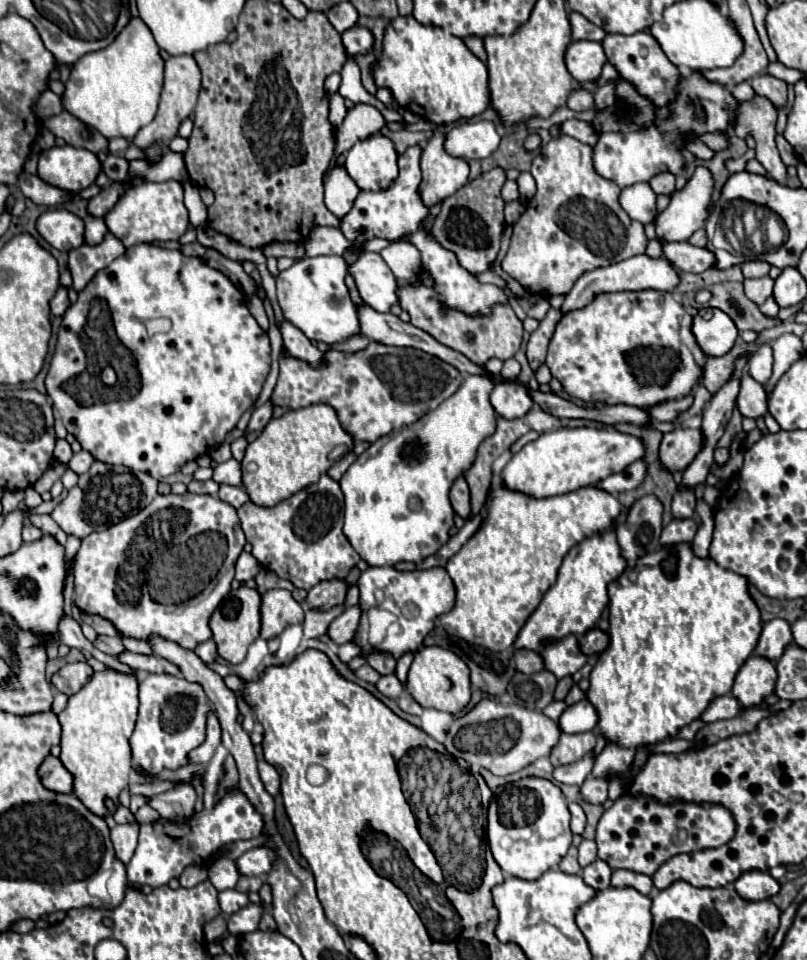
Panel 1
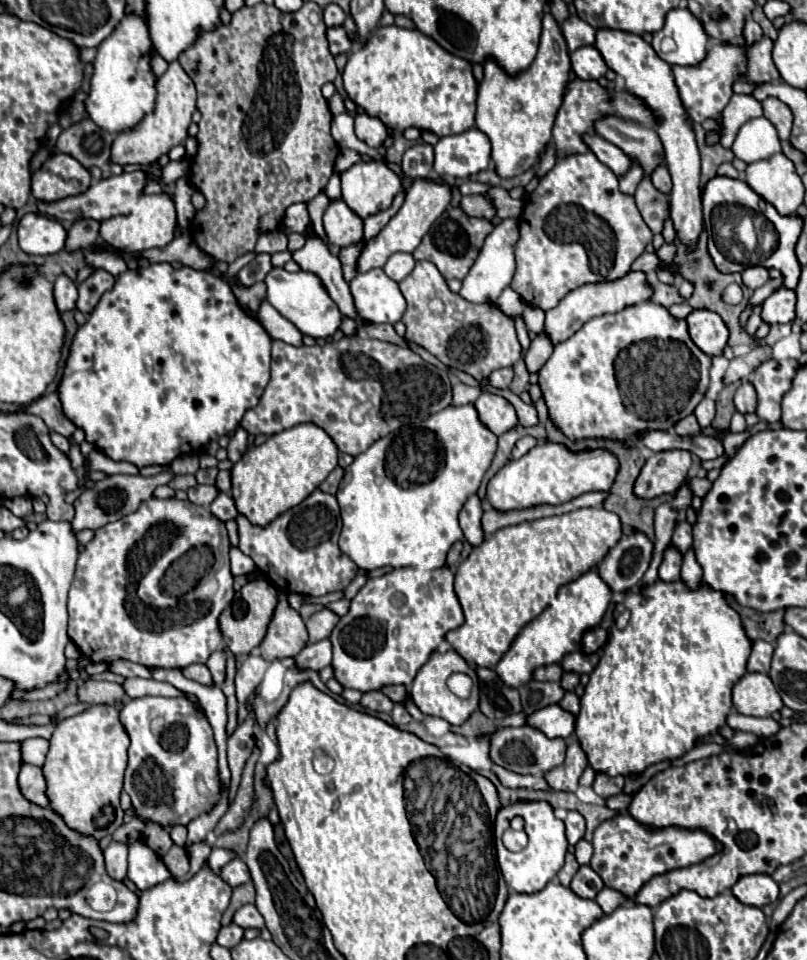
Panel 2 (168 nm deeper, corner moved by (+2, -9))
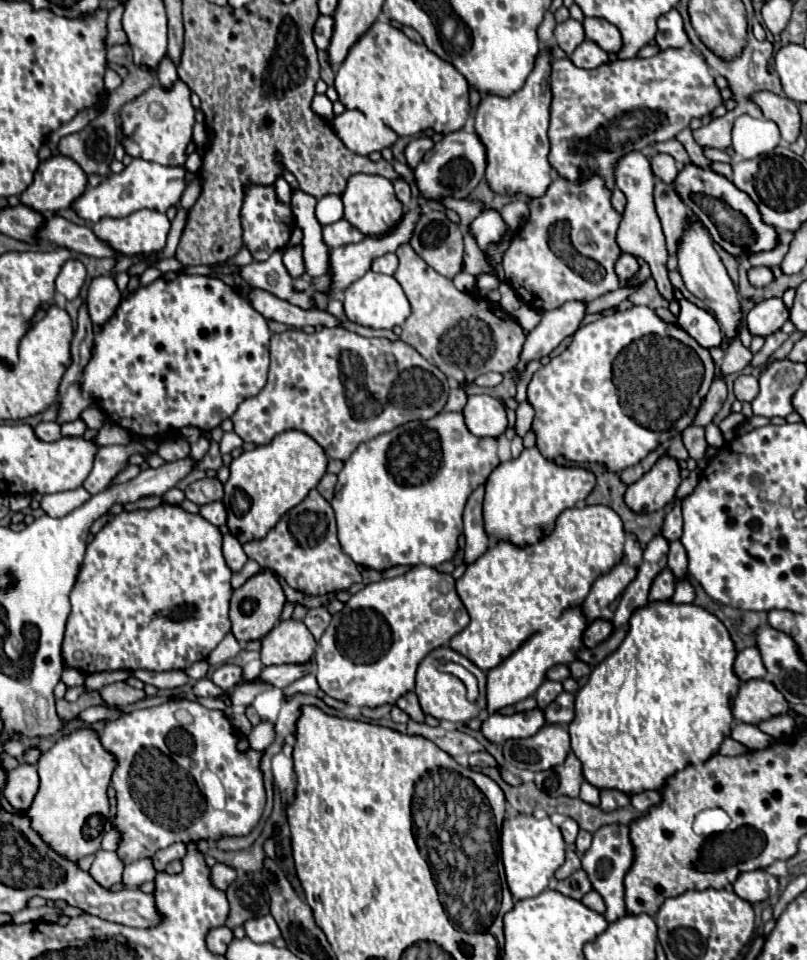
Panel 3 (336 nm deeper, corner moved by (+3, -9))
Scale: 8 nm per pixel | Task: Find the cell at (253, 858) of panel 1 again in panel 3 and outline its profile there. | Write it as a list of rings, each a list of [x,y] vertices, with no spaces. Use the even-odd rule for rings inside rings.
[[[216,863],[216,865],[212,867],[212,883],[214,883],[218,889],[226,891],[228,885],[230,885],[234,879],[236,879],[236,871],[232,871],[232,867],[228,867],[228,865],[224,865],[224,863]]]

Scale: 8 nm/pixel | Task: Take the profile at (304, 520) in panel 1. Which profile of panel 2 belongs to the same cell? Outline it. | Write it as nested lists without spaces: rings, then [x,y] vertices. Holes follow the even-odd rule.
[[[315,489],[305,501],[279,515],[267,527],[255,527],[243,515],[237,517],[237,525],[239,549],[249,555],[257,569],[283,593],[319,597],[329,591],[343,591],[359,573],[359,567],[337,547],[341,533],[337,499],[321,489]]]

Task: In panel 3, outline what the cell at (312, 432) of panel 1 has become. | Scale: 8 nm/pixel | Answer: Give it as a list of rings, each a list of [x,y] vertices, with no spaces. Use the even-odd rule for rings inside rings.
[[[284,431],[276,435],[268,445],[260,445],[242,453],[230,463],[230,479],[224,483],[224,505],[228,511],[230,533],[240,541],[252,541],[266,537],[266,533],[278,523],[278,519],[292,507],[296,507],[310,489],[318,485],[328,467],[328,455],[324,449],[304,431]]]

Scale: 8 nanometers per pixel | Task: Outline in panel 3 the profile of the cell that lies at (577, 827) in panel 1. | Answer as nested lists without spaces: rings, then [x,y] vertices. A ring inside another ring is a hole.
[[[566,819],[562,825],[560,825],[560,829],[562,829],[562,835],[564,835],[564,841],[566,841],[566,845],[572,845],[574,841],[576,841],[576,835],[578,835],[578,823],[574,821],[574,819]]]

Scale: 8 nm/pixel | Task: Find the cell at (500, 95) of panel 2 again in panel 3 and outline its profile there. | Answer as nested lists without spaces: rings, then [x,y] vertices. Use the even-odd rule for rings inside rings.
[[[542,49],[536,57],[534,69],[528,75],[524,87],[510,97],[484,95],[476,113],[474,125],[480,141],[486,145],[486,179],[496,193],[524,193],[528,197],[540,197],[548,189],[550,163],[548,163],[548,123],[550,123],[550,75],[552,75],[552,51]]]

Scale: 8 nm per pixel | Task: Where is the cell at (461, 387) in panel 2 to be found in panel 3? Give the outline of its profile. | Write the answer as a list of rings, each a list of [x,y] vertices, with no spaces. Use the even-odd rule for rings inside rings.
[[[460,387],[450,389],[450,397],[448,397],[448,403],[446,403],[444,411],[462,411],[466,399],[468,399],[468,395],[466,395],[464,389],[460,389]]]

